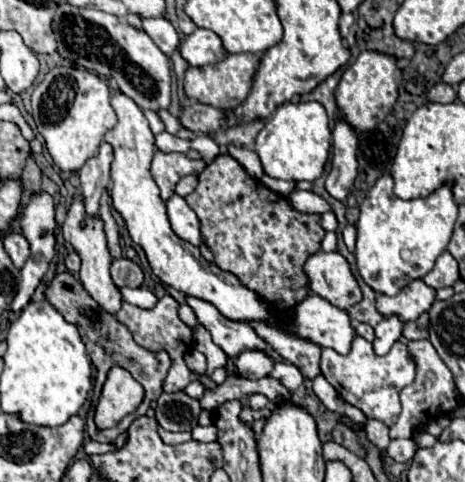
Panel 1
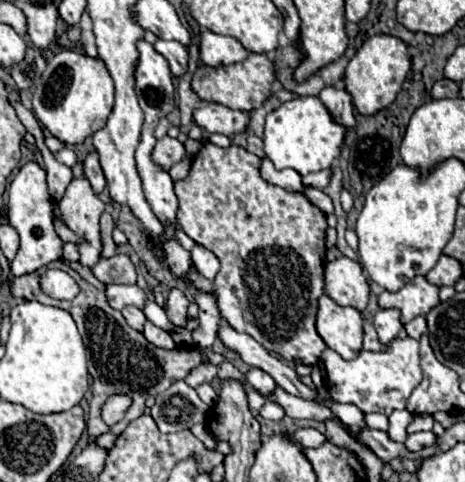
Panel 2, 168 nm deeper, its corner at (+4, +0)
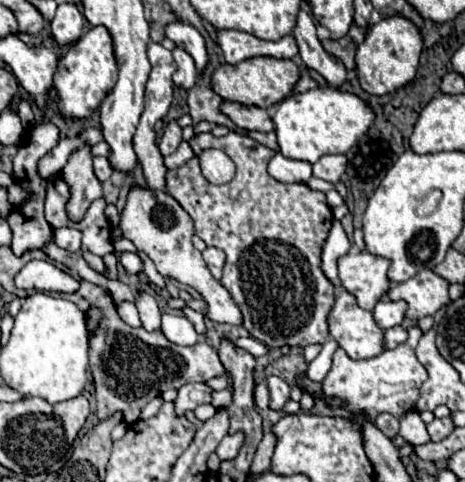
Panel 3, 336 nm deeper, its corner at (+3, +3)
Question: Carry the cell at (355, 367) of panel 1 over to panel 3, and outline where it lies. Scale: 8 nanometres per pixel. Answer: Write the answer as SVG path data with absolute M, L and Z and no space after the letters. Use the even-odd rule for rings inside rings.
M411 327L407 333L411 339L397 349L387 349L377 357L363 361L355 361L343 349L337 349L333 355L333 367L321 383L323 393L341 397L347 403L349 411L365 411L371 419L375 419L379 413L391 413L395 417L401 417L403 413L413 411L419 397L419 387L423 385L427 371L415 357L415 345L421 337L421 329Z

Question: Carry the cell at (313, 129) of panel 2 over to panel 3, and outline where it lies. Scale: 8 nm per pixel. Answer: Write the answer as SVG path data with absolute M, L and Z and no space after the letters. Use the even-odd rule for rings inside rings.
M317 87L305 93L285 97L273 115L281 155L307 163L315 163L323 155L347 153L369 129L371 121L373 113L365 101L361 101L357 95L333 87Z

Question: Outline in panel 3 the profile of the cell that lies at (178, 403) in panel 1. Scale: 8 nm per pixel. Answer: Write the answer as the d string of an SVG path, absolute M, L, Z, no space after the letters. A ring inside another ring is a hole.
M187 383L177 389L177 397L173 401L177 417L185 417L187 411L195 411L195 407L211 403L211 389L203 383Z

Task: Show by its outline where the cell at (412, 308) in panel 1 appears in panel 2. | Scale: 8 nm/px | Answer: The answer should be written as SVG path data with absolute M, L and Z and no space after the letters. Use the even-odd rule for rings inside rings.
M416 276L398 292L384 290L378 296L380 308L398 308L402 312L402 324L408 324L416 316L426 316L434 306L440 304L440 288L430 284L424 276Z

